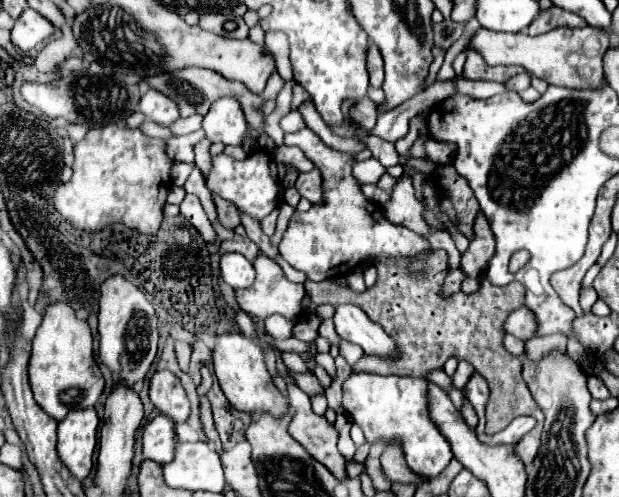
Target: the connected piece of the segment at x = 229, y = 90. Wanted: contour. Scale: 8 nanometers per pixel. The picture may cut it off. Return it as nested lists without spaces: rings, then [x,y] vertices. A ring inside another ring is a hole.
[[[183,68],[183,70],[171,72],[171,74],[169,74],[169,72],[163,72],[163,74],[159,74],[159,76],[145,78],[145,80],[149,82],[151,88],[155,88],[155,90],[159,90],[159,92],[165,92],[171,100],[175,100],[177,106],[179,106],[179,110],[181,110],[181,116],[185,116],[185,118],[191,116],[191,114],[201,114],[201,116],[205,116],[207,110],[209,110],[209,106],[211,106],[215,100],[219,100],[221,96],[233,96],[235,100],[239,100],[239,104],[241,104],[241,108],[243,108],[243,112],[245,112],[247,124],[249,124],[251,128],[255,128],[255,130],[263,130],[265,118],[263,118],[263,114],[261,114],[261,110],[259,110],[261,104],[263,104],[263,100],[261,100],[257,94],[249,92],[249,88],[245,88],[245,84],[227,80],[227,78],[223,78],[221,74],[217,74],[217,72],[213,72],[213,70],[205,70],[205,68]]]

